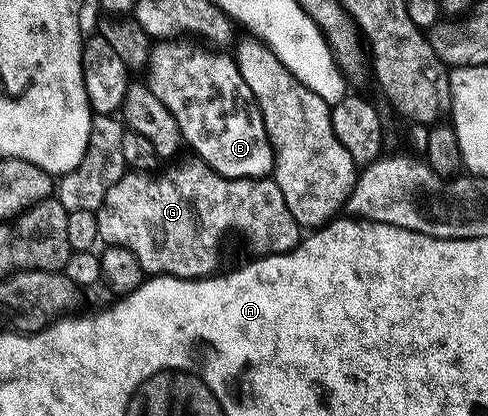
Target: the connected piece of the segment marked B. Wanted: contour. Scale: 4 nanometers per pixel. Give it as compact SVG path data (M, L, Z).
M174 40L153 45L147 86L170 108L185 143L196 149L203 165L227 178L266 178L273 173L272 142L264 125L262 108L242 80L235 61L202 50L191 50Z

